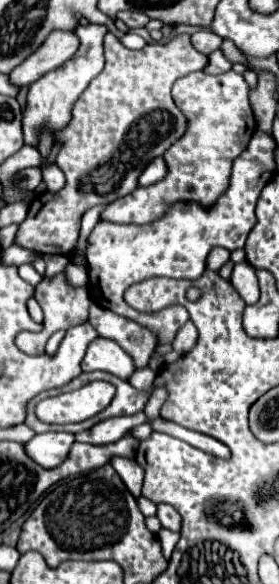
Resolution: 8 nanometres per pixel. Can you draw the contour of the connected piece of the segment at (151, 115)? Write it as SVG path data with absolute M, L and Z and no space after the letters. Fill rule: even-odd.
M108 32L104 52L104 70L74 102L70 122L54 134L54 142L62 144L56 166L64 172L66 184L58 192L36 196L16 234L16 244L22 248L68 256L76 264L82 262L78 256L82 214L96 204L130 194L138 186L136 180L146 164L162 156L184 134L186 118L174 106L170 88L178 78L206 66L206 56L192 46L188 34L178 34L166 44L146 44L142 50L130 50Z

